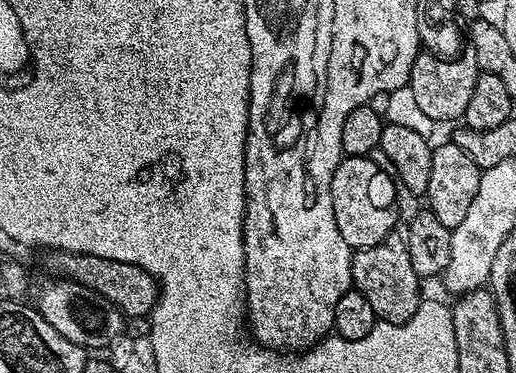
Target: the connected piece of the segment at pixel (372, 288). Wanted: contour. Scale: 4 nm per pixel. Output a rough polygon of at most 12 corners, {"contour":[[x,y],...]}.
{"contour":[[405,235],[352,255],[352,284],[379,321],[405,322],[422,301]]}

